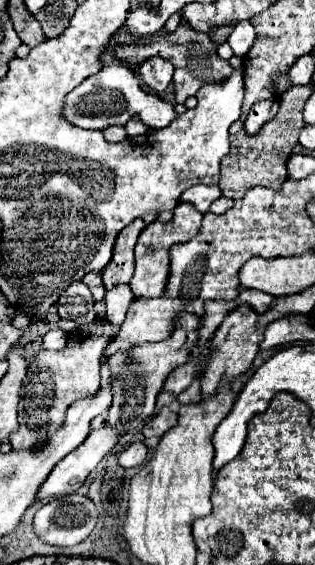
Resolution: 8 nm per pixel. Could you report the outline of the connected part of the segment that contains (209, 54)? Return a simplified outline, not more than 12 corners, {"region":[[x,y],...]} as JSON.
{"region":[[187,24],[155,40],[109,46],[129,68],[171,60],[177,104],[231,70],[207,32]]}

